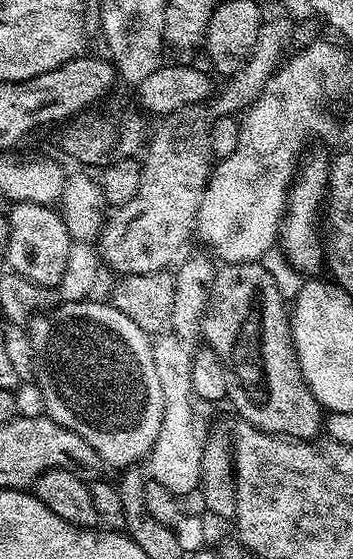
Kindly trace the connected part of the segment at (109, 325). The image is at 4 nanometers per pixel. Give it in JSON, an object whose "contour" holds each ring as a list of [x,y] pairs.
{"contour":[[[109,301],[64,302],[39,313],[28,322],[28,337],[34,353],[33,381],[38,381],[45,413],[72,432],[84,436],[107,467],[130,468],[145,459],[160,433],[164,399],[153,359],[151,335],[140,324],[128,320]]]}

